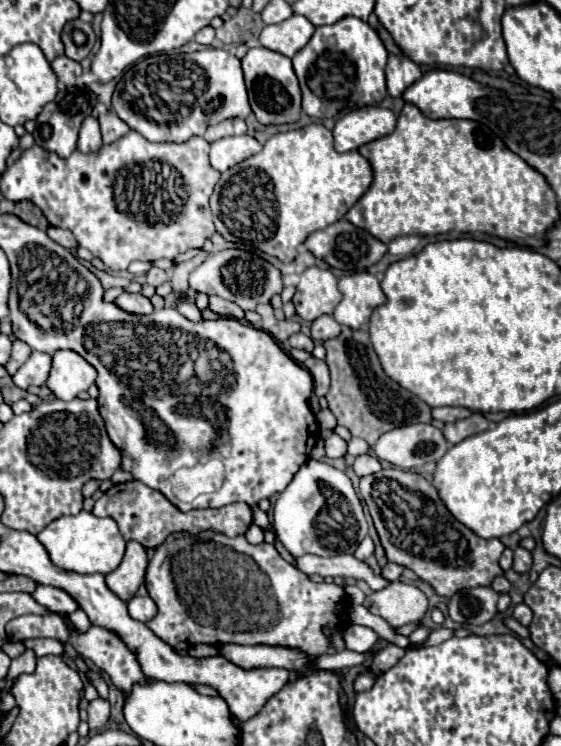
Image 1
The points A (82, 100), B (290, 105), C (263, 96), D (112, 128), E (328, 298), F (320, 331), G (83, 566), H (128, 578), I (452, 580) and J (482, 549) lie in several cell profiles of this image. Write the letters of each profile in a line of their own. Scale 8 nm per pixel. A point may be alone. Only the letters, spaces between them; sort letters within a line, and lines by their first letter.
A
B C
D
E
F
G
H
I J

